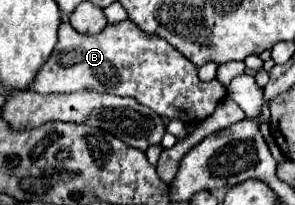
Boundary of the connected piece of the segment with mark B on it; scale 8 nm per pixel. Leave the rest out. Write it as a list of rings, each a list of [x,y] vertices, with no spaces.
[[[130,19],[116,25],[106,25],[100,35],[80,35],[68,21],[62,21],[52,55],[38,69],[26,91],[40,95],[94,91],[134,97],[138,103],[150,107],[158,115],[182,119],[186,123],[212,115],[220,99],[226,95],[226,89],[216,79],[212,83],[200,83],[196,67],[188,63],[184,55],[172,49],[170,43],[164,43],[164,39],[142,33]]]

